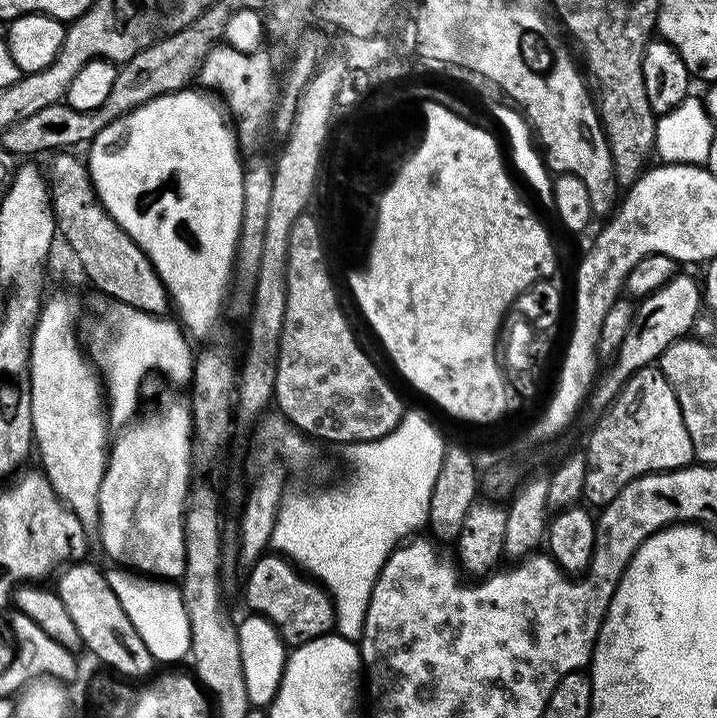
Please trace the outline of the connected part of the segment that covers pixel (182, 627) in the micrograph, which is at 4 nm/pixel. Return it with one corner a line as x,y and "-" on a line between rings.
120,566
107,569
106,575
110,590
114,590
122,610
126,610
130,622
134,622
134,630
138,630
138,638
146,642
146,650
150,650
153,661
160,663
161,660
164,664
172,664
191,653
191,619
188,617
181,589
175,583
145,578

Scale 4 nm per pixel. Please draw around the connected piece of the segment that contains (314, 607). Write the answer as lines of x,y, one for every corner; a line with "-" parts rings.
264,554
247,571
248,585
244,588
244,596
252,607
249,609
257,616
265,616
289,645
304,644
308,640
329,635
333,631
336,612
332,608
332,597
315,580
302,574
301,569
297,568
291,560
279,554

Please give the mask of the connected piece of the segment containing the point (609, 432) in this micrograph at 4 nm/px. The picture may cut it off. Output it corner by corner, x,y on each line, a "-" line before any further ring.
649,366
635,372
617,394
616,401
609,408
603,409
601,416
604,417
597,422
596,429
588,436
588,448
584,452
586,482
583,499
589,500
589,505
608,505
630,481
640,476
649,476
651,472
673,472
693,463
696,451
694,442
690,442
690,430
686,430
678,398
660,367

